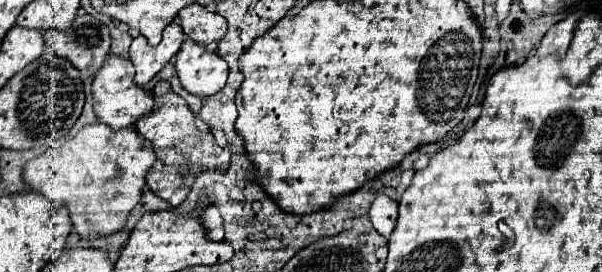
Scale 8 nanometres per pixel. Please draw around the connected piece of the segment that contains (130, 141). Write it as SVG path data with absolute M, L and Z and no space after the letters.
M104 123L86 125L76 137L60 147L50 147L40 157L28 161L22 171L24 183L46 195L54 207L66 207L74 233L80 239L108 237L126 227L130 211L138 205L146 185L146 173L154 163L154 151L132 129L112 131Z

